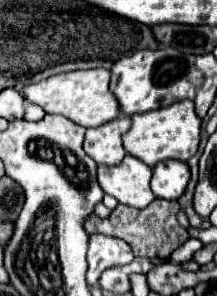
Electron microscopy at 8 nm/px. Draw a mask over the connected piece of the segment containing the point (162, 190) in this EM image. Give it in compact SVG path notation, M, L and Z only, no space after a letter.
M162 161L152 169L152 193L158 199L178 199L190 181L190 169L182 161Z

